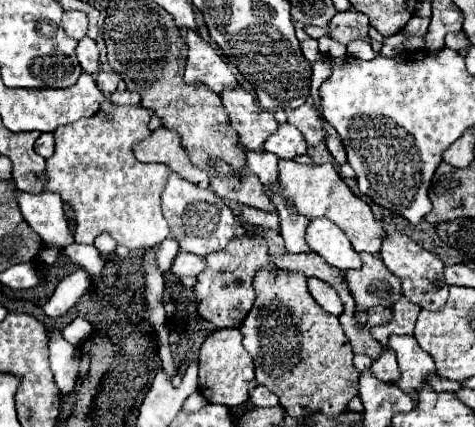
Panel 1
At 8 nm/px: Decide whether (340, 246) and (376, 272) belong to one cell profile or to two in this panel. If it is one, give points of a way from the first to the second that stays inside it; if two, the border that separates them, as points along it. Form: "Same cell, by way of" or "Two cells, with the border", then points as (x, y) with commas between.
Two cells, with the border (343, 272), (350, 269), (361, 268), (362, 260), (360, 259), (359, 253)

